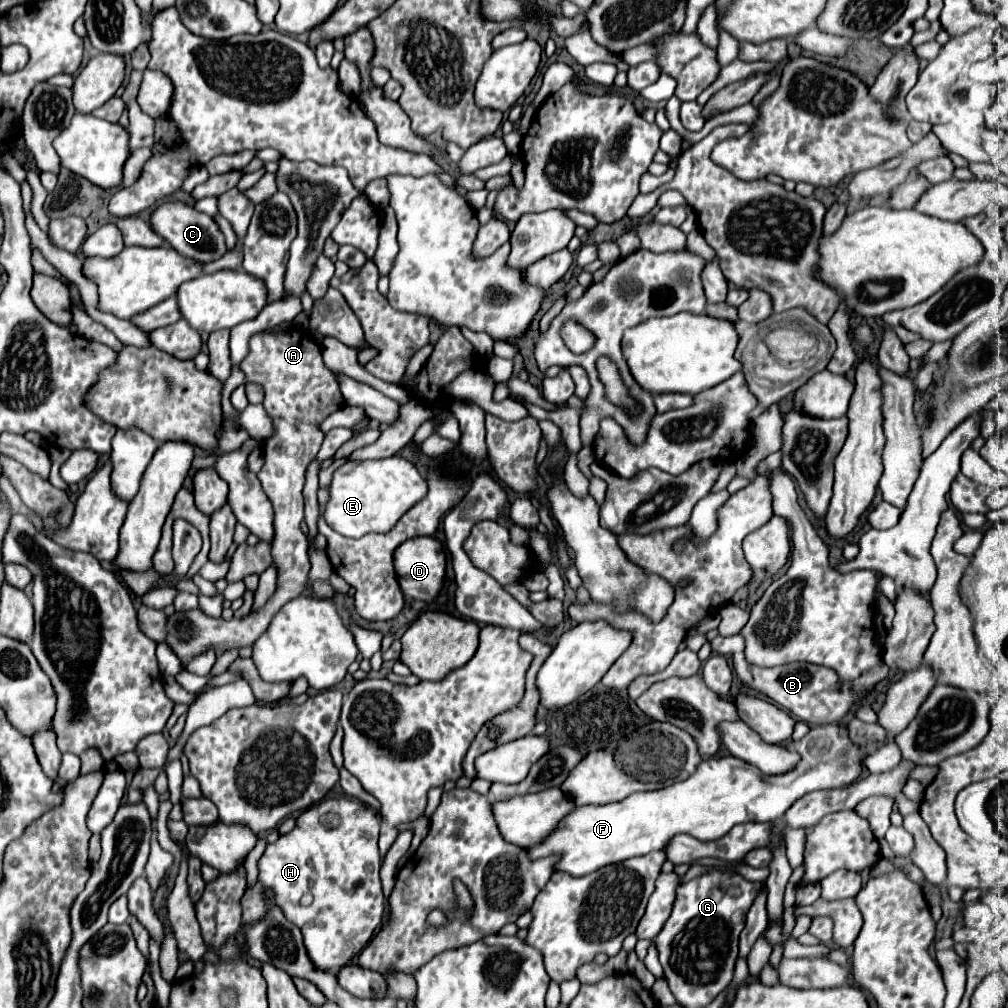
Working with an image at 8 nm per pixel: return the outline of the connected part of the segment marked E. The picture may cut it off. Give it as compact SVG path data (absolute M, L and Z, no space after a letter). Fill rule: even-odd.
M402 456L380 460L346 462L342 464L330 484L330 502L326 506L326 522L348 538L360 538L370 532L384 534L422 498L426 498L426 478L418 472L416 464Z

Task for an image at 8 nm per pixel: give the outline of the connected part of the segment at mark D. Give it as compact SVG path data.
M432 536L406 540L406 544L400 544L398 550L394 552L394 566L396 566L396 574L398 574L398 582L402 586L402 592L408 598L432 604L440 596L444 582L446 582L446 554L442 550L440 540L436 540Z

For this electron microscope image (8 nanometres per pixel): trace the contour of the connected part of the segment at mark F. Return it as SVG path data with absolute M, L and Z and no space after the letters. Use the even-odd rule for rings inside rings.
M828 724L822 728L810 728L804 738L790 740L786 746L800 754L800 762L792 772L766 776L752 764L734 756L708 758L698 766L698 772L684 782L654 792L638 792L614 804L576 808L562 820L556 832L552 832L542 844L530 848L528 854L530 858L542 858L562 852L556 870L564 870L572 876L586 876L602 866L662 850L674 834L690 834L708 842L726 836L736 824L780 820L804 794L848 786L862 774L862 756L850 740L846 726Z

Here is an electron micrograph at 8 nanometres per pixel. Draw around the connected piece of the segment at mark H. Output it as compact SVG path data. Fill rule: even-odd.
M340 798L340 800L322 800L320 804L312 806L310 810L306 810L304 814L298 816L298 822L296 822L296 828L288 834L282 834L274 844L268 844L262 858L258 860L258 882L248 888L240 900L240 906L242 906L242 926L254 926L258 924L258 920L268 912L270 904L264 902L264 890L270 888L274 892L274 898L272 898L272 904L278 906L282 910L282 914L292 922L296 924L300 930L302 930L302 936L304 936L304 946L306 946L306 952L314 964L314 968L318 970L324 970L324 972L338 972L338 968L342 968L344 964L348 964L372 938L374 930L380 926L382 922L382 914L384 914L384 892L382 892L382 884L380 884L380 850L378 850L378 818L376 818L376 810L362 804L362 802L356 802L356 800L346 800L346 798Z

